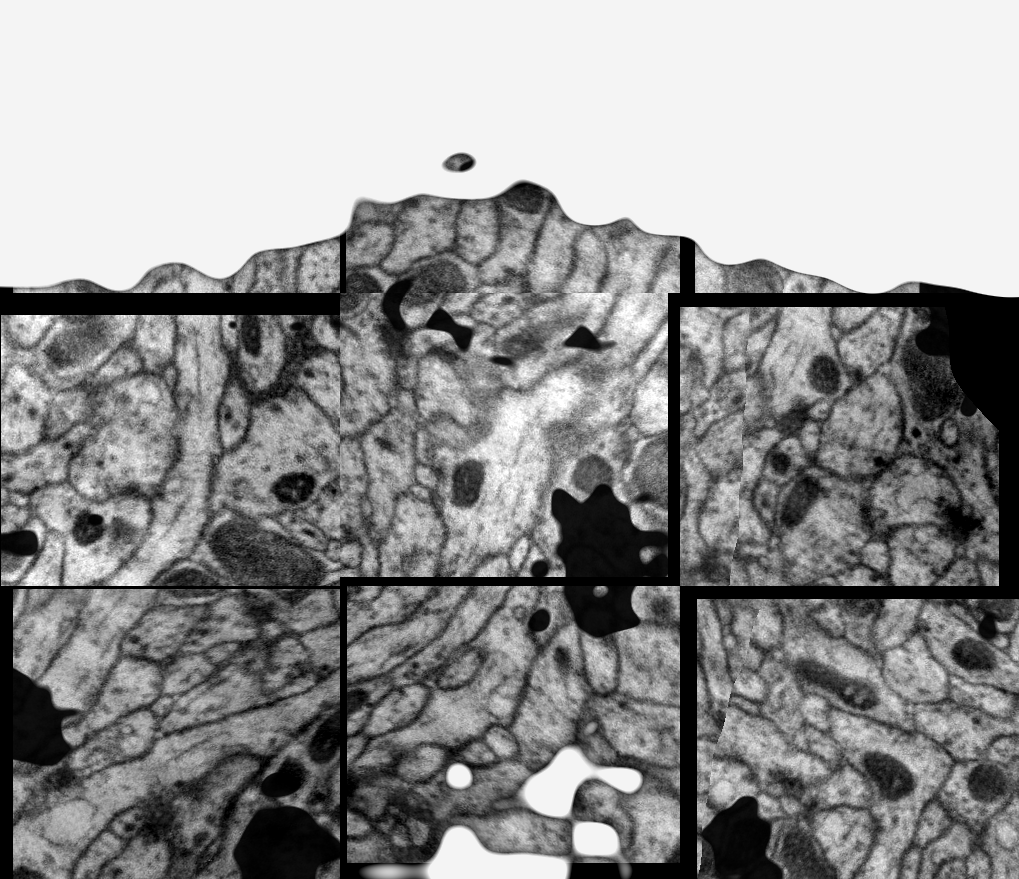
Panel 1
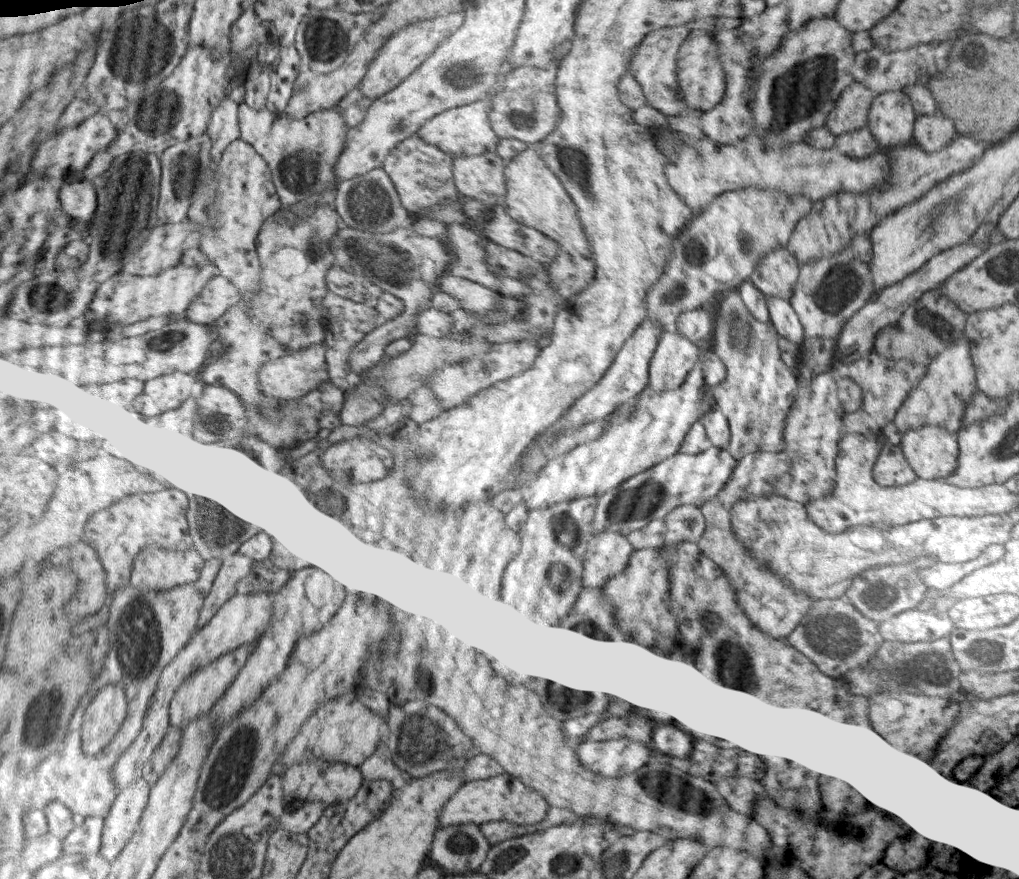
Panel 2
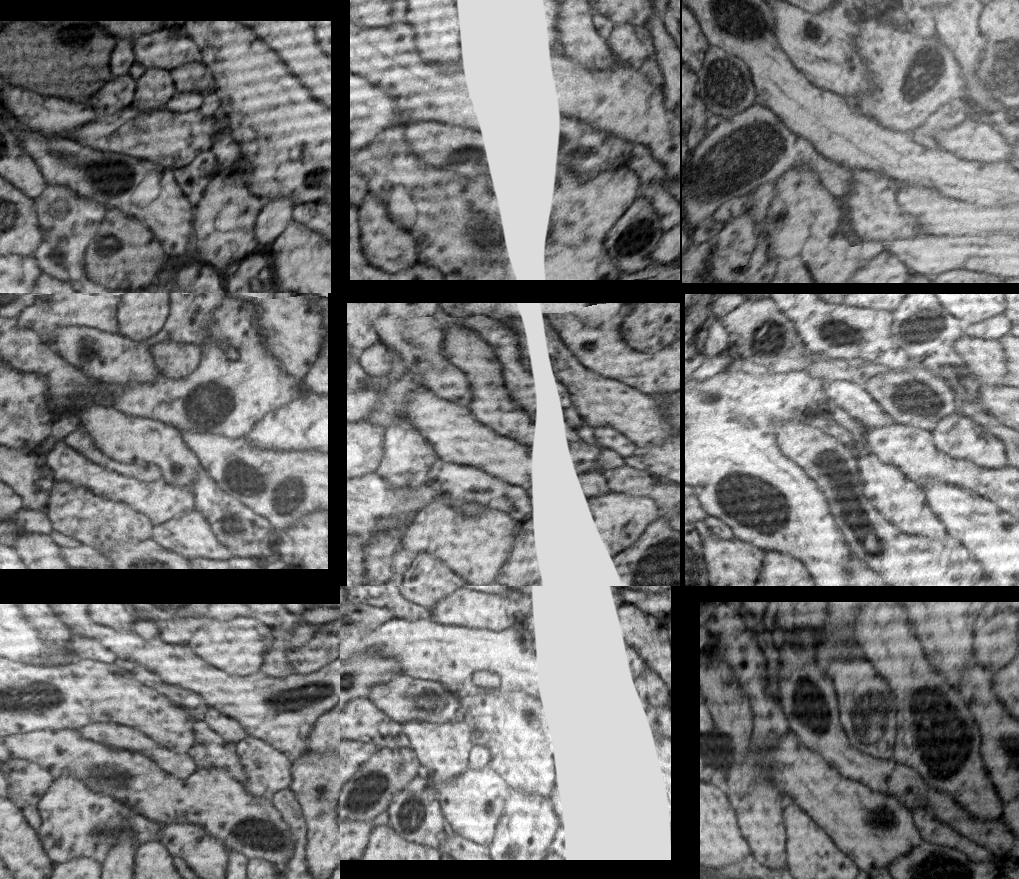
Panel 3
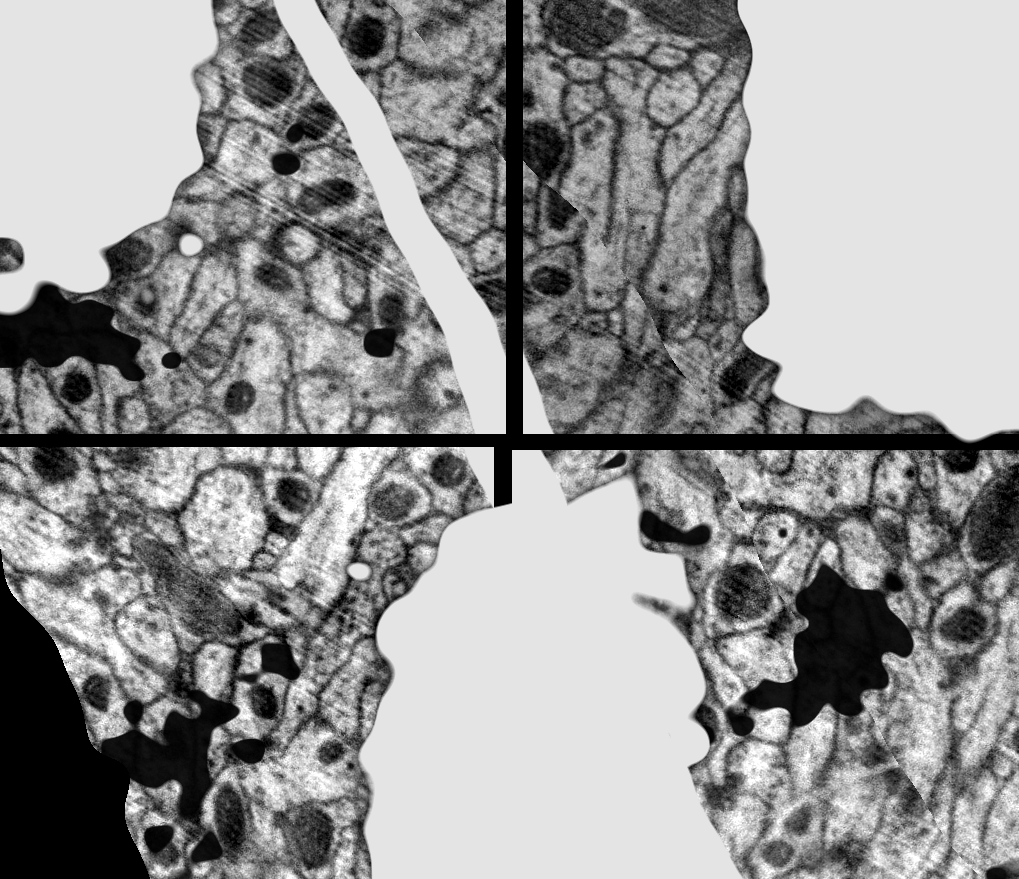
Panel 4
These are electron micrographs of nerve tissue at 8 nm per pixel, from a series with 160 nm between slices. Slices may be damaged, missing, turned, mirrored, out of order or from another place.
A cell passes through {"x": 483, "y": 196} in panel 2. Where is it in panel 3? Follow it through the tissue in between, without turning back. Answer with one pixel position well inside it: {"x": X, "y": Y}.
{"x": 632, "y": 45}

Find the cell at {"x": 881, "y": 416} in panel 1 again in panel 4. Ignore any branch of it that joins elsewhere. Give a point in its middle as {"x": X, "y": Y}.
{"x": 225, "y": 523}

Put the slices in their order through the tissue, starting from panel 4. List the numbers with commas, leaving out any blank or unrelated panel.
4, 2, 1, 3

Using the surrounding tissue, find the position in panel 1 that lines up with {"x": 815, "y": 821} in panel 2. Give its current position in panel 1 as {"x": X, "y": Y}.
{"x": 886, "y": 762}

